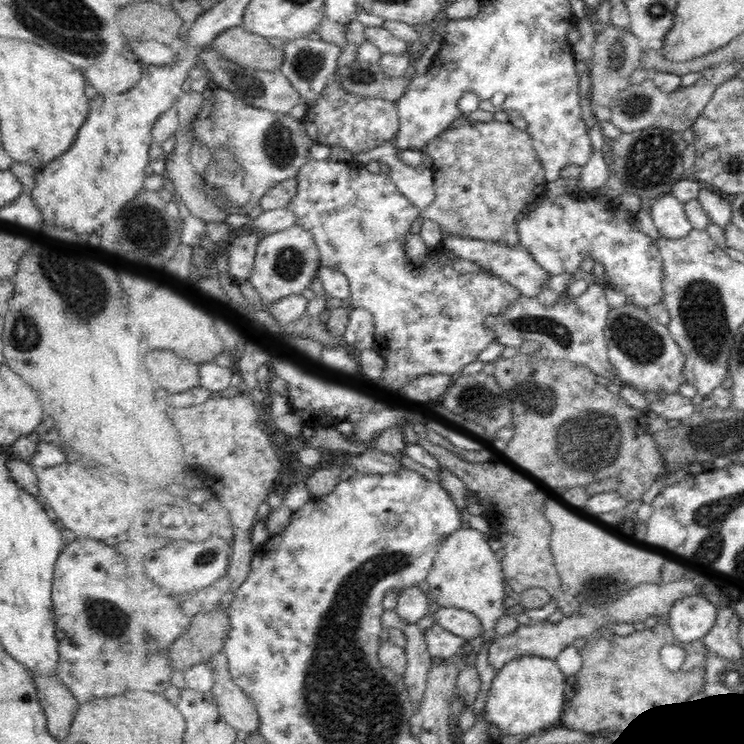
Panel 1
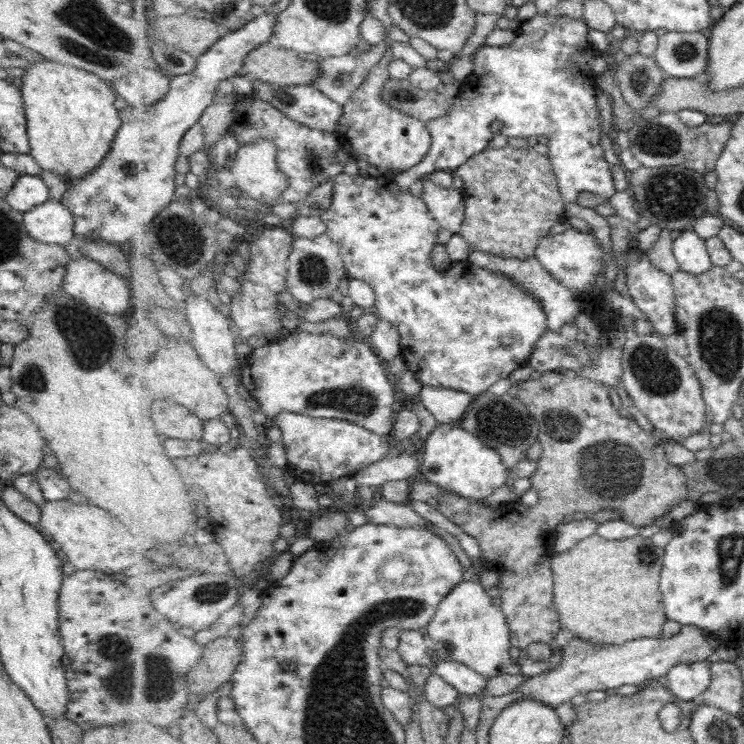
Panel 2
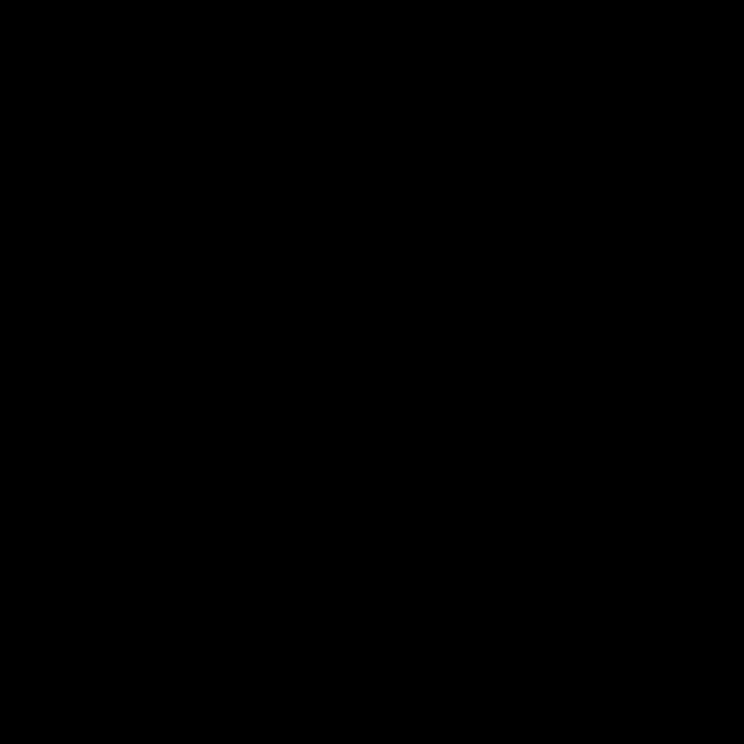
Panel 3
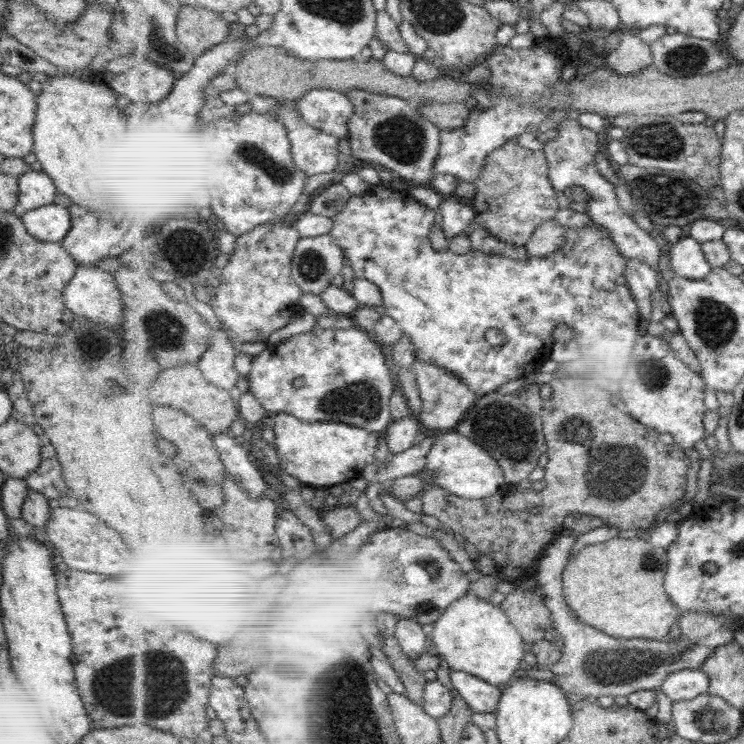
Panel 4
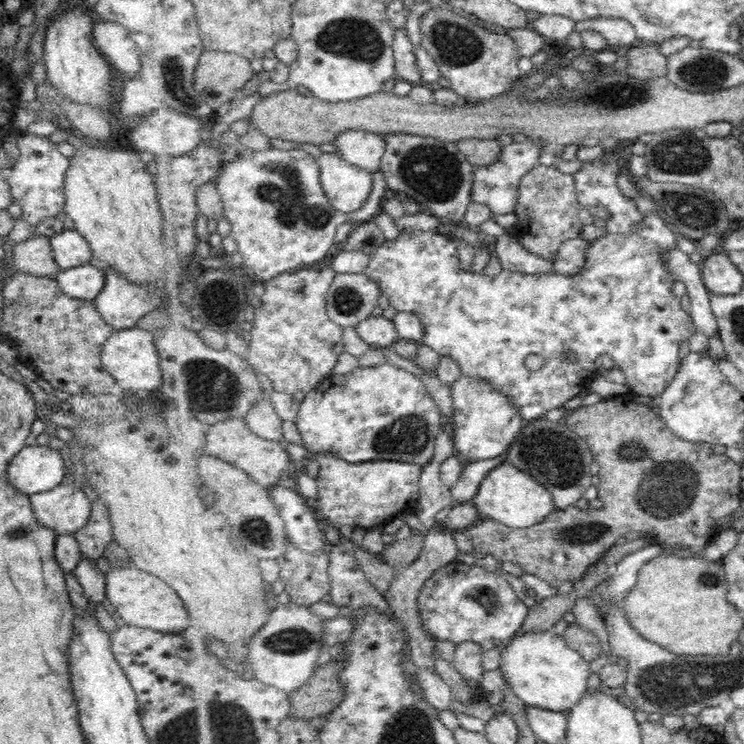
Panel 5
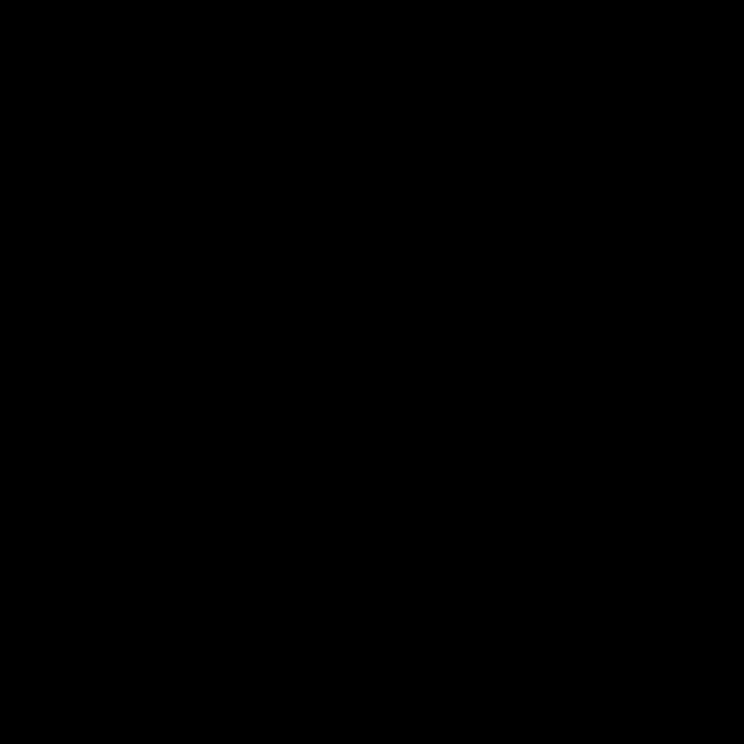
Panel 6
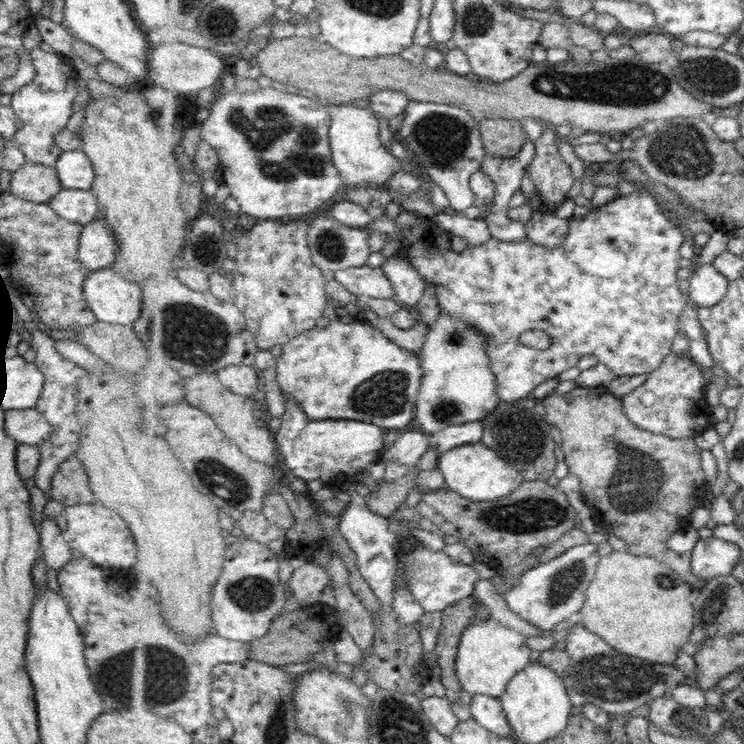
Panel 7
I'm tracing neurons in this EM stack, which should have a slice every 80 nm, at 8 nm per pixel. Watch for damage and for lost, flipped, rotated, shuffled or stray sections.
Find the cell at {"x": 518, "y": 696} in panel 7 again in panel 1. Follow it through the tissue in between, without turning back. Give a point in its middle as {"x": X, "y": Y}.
{"x": 529, "y": 696}

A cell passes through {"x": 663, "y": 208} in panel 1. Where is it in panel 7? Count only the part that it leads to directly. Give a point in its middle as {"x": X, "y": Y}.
{"x": 708, "y": 287}

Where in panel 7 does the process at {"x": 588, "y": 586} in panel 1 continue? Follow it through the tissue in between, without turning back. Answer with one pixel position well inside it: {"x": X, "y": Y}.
{"x": 642, "y": 607}

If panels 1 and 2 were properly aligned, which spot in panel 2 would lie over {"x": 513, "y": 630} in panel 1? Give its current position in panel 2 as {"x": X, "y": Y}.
{"x": 509, "y": 682}

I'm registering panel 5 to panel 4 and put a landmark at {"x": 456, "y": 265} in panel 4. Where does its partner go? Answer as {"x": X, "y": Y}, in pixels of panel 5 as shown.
{"x": 491, "y": 294}

